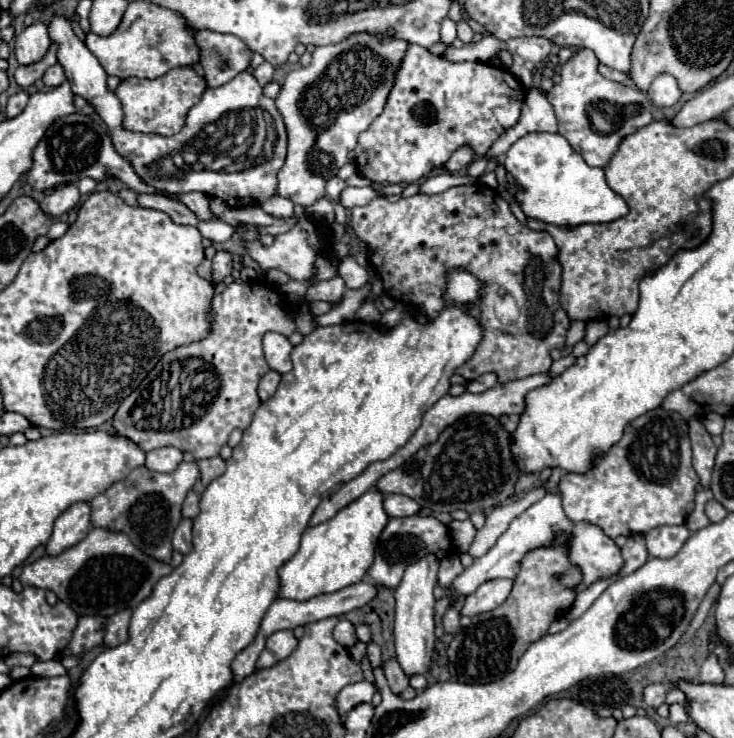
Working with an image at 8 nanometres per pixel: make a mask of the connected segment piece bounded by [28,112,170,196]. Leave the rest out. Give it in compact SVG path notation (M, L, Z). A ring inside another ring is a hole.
M70 114L60 120L56 120L40 140L40 144L34 148L34 164L28 172L28 182L34 190L48 190L58 184L68 184L68 182L80 182L82 178L94 178L94 180L104 180L106 174L116 176L128 188L140 192L140 194L164 194L170 196L168 192L158 192L156 188L150 188L132 168L132 164L122 158L114 148L110 136L104 132L104 126L94 118L86 114Z

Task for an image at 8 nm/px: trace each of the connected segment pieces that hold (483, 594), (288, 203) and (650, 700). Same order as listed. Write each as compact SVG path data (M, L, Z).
M502 578L488 580L476 592L472 592L470 596L464 598L460 614L462 616L476 616L480 612L494 610L496 606L500 606L508 598L510 590L512 590L512 580L502 580Z
M274 194L274 196L270 196L270 200L262 202L260 208L274 218L290 218L294 212L294 202L290 198Z
M650 684L650 686L644 688L644 702L652 708L658 708L658 706L664 704L666 692L668 692L666 684Z

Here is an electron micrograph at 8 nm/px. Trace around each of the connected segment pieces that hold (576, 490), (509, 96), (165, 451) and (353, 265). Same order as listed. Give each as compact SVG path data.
M656 408L630 422L624 430L622 440L614 444L606 454L596 458L596 464L588 474L584 476L564 474L558 488L568 520L590 522L602 528L602 532L608 538L618 538L618 536L646 534L664 524L684 524L688 514L694 510L694 496L698 482L700 478L692 468L688 422L678 412Z
M410 44L398 72L396 84L388 96L384 112L364 130L354 150L358 174L380 184L414 184L436 168L442 168L452 152L464 144L472 146L476 156L484 156L492 142L520 118L526 88L506 70L484 62L450 62L430 50Z
M172 446L146 452L146 468L154 472L174 472L174 468L178 468L180 462L182 462L182 452Z
M348 256L348 258L344 258L344 260L340 262L338 272L340 272L340 276L344 278L346 286L352 288L352 290L362 288L362 286L366 284L366 280L368 280L368 276L366 276L366 268L362 268L352 256Z

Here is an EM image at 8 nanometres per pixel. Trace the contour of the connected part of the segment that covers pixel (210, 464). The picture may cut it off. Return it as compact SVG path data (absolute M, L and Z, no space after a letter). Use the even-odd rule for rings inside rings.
M214 456L214 458L206 458L206 460L198 460L198 468L200 468L202 484L206 486L226 470L226 462L220 456Z

